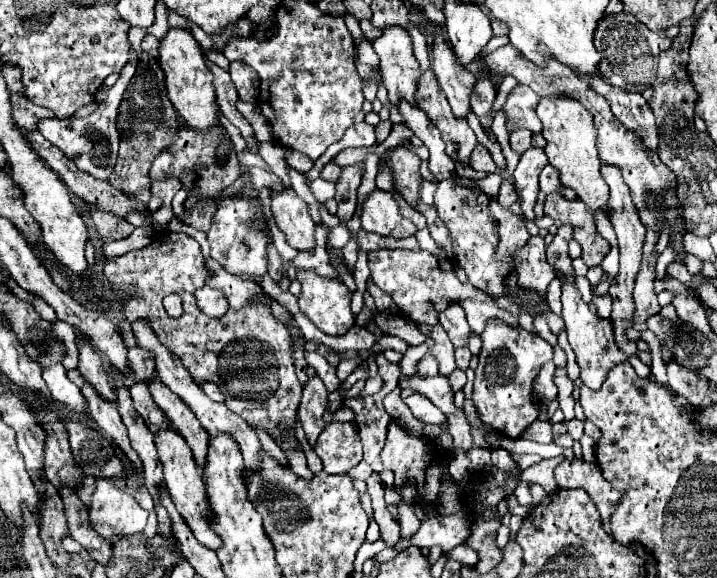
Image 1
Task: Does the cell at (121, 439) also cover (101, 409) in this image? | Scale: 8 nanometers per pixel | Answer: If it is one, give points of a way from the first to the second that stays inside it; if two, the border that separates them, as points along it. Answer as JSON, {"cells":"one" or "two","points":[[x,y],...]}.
{"cells":"one","points":[[108,424]]}

